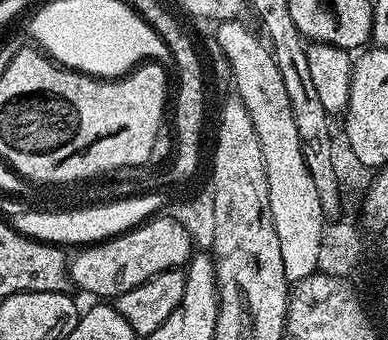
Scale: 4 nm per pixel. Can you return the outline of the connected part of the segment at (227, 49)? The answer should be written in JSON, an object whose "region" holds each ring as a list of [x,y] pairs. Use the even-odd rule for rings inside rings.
{"region":[[[242,18],[224,19],[215,31],[215,43],[231,66],[235,78],[234,94],[242,99],[249,117],[253,117],[253,129],[257,129],[257,141],[261,141],[261,153],[265,157],[265,173],[269,181],[269,209],[273,213],[273,225],[277,229],[277,241],[281,241],[281,262],[285,265],[288,284],[302,281],[302,277],[314,267],[318,255],[319,233],[325,228],[325,216],[321,197],[317,197],[317,185],[305,169],[305,157],[301,157],[301,137],[297,137],[297,121],[293,121],[293,109],[289,105],[289,93],[285,93],[285,81],[281,81],[281,69],[271,55],[271,48],[258,34],[254,35],[243,24]]]}

